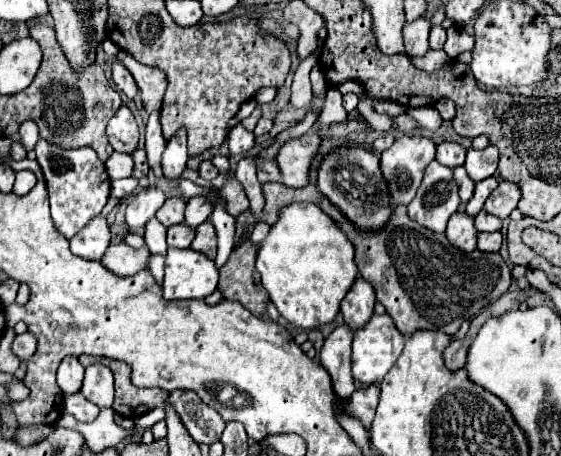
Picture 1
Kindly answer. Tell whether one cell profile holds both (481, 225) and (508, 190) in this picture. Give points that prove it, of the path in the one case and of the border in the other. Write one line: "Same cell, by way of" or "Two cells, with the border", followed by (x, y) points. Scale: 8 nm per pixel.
Two cells, with the border (483, 210), (486, 210), (488, 213), (491, 213), (492, 215), (496, 215), (496, 217), (499, 217), (502, 220)

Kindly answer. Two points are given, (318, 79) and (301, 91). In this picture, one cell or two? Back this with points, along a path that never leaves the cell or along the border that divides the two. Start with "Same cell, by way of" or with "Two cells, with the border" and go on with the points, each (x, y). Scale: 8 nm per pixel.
Two cells, with the border (313, 96), (311, 79), (309, 78), (309, 76), (311, 70), (318, 64)

